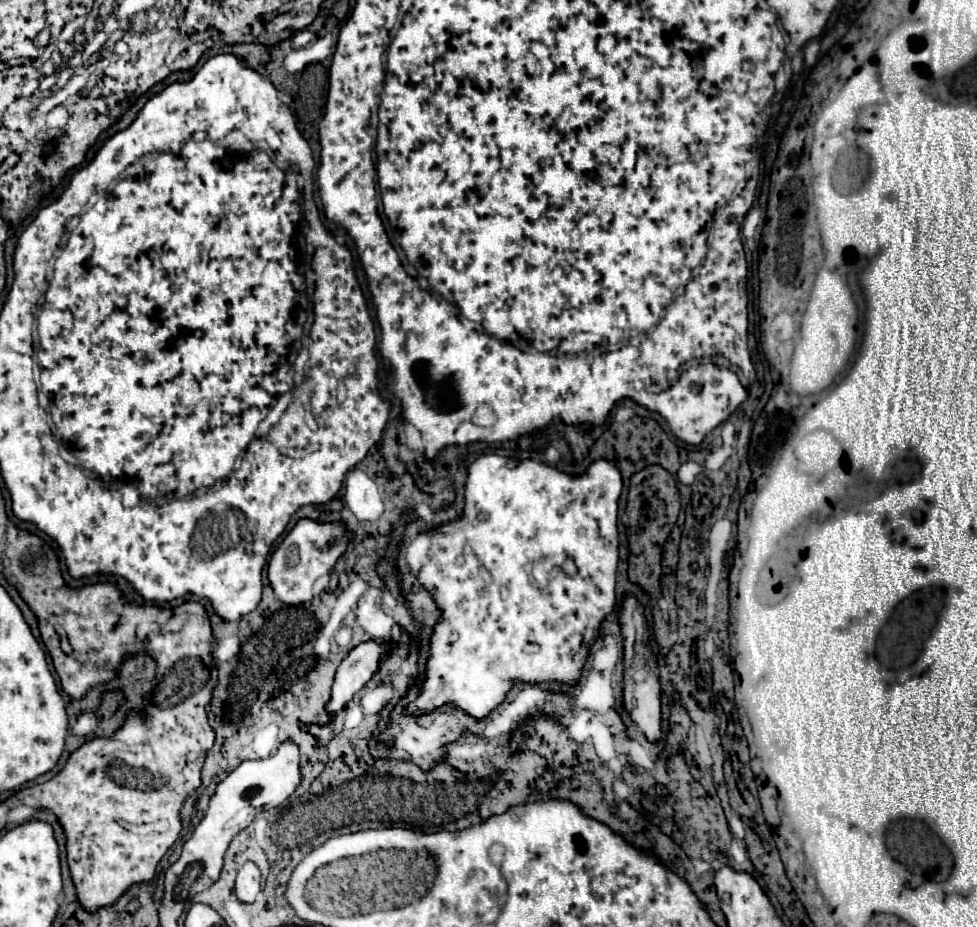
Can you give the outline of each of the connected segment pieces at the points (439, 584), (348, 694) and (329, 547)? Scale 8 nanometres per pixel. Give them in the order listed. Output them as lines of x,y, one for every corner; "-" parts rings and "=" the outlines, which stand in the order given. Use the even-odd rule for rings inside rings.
484,454
468,466
468,474
466,474
466,482
464,482
464,510
462,510
462,514
454,522
442,524
442,526
426,532
426,536
432,540
432,548
430,548
430,560
418,572
418,582
434,598
436,608
440,610
440,620
434,624
432,634
428,638
430,650
428,650
428,658
426,658
424,680
420,684
420,694
414,702
410,702
404,708
406,716
428,714
428,712
434,712
446,704
452,704
454,708
462,710
464,714
468,714
476,720
484,720
486,716
490,716
492,710
496,710
506,700
510,688
518,682
526,682
526,684
560,682
566,686
576,686
580,682
580,672
588,658
590,646
598,638
600,624
604,622
604,618
608,614
612,614
612,610
616,610
616,568
618,568
616,520
618,520
620,494
622,494
620,470
614,462
604,460
604,458
592,462
588,466
588,470
580,476
570,476
566,472
560,472
560,470
546,466
542,462
536,462
536,460
520,460
514,468
508,468
506,458
496,456
496,454
-
566,558
574,558
576,566
580,568
580,574
576,574
572,578
564,574
562,562
=
368,640
350,650
350,654
342,660
342,664
336,670
332,696
324,706
328,716
336,716
344,710
352,696
376,674
382,654
390,648
392,644
378,644
374,640
=
298,520
268,562
268,580
276,598
288,606
298,606
312,600
314,582
332,570
350,542
350,532
344,524
320,524
314,520

